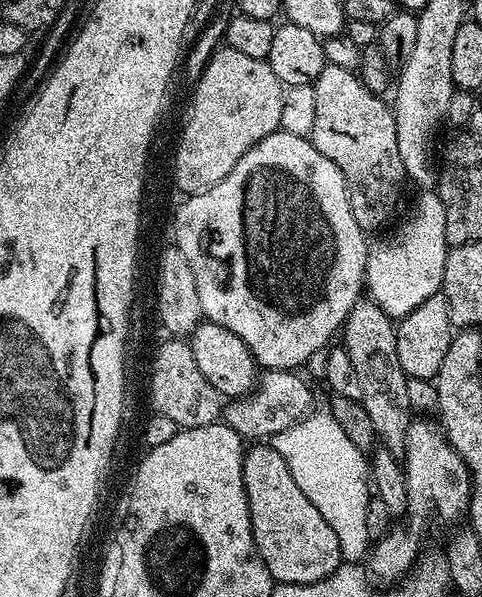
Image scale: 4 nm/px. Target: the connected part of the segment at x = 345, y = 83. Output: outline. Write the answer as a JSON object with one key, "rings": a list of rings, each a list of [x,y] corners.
{"rings":[[[327,64],[317,75],[313,82],[317,91],[317,108],[313,118],[313,131],[309,138],[312,145],[325,155],[333,163],[337,163],[339,170],[343,172],[343,178],[347,184],[349,195],[349,207],[353,211],[353,219],[365,231],[379,229],[395,213],[399,205],[399,192],[405,184],[405,174],[397,151],[397,127],[395,126],[392,106],[378,93],[370,93],[362,81],[358,72]]]}

